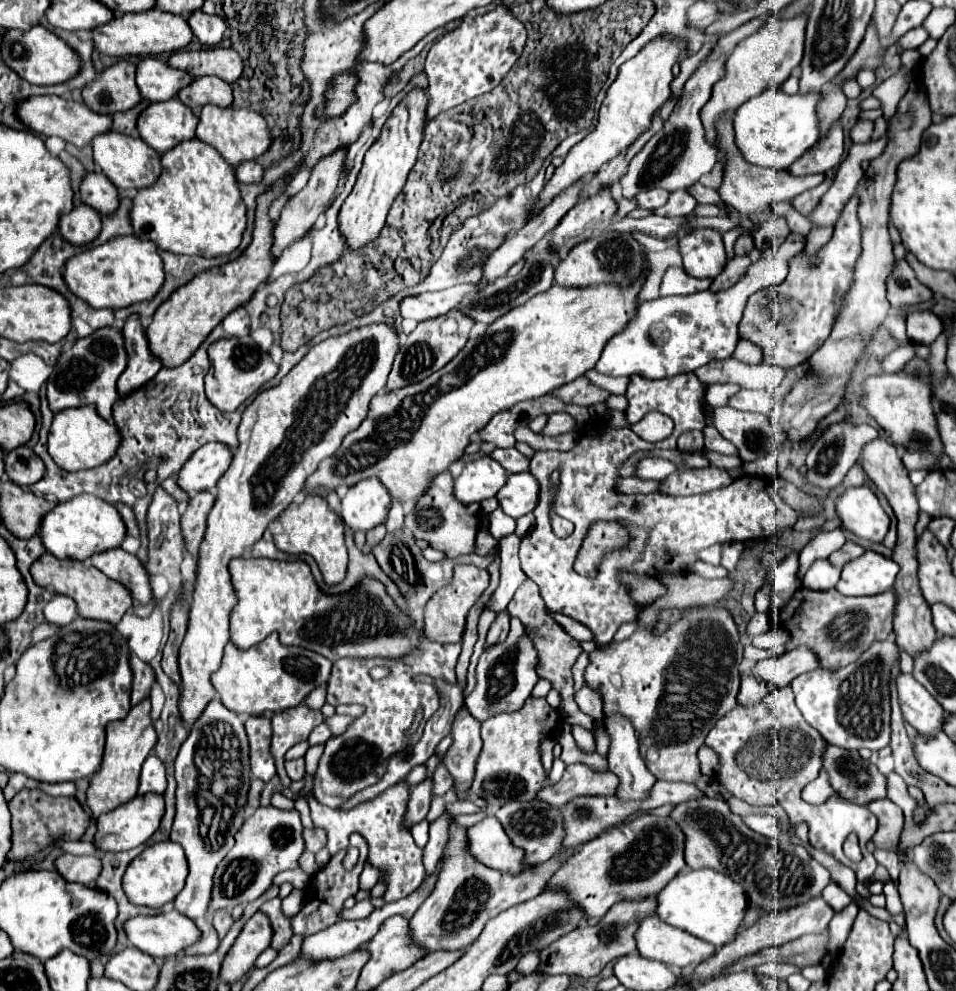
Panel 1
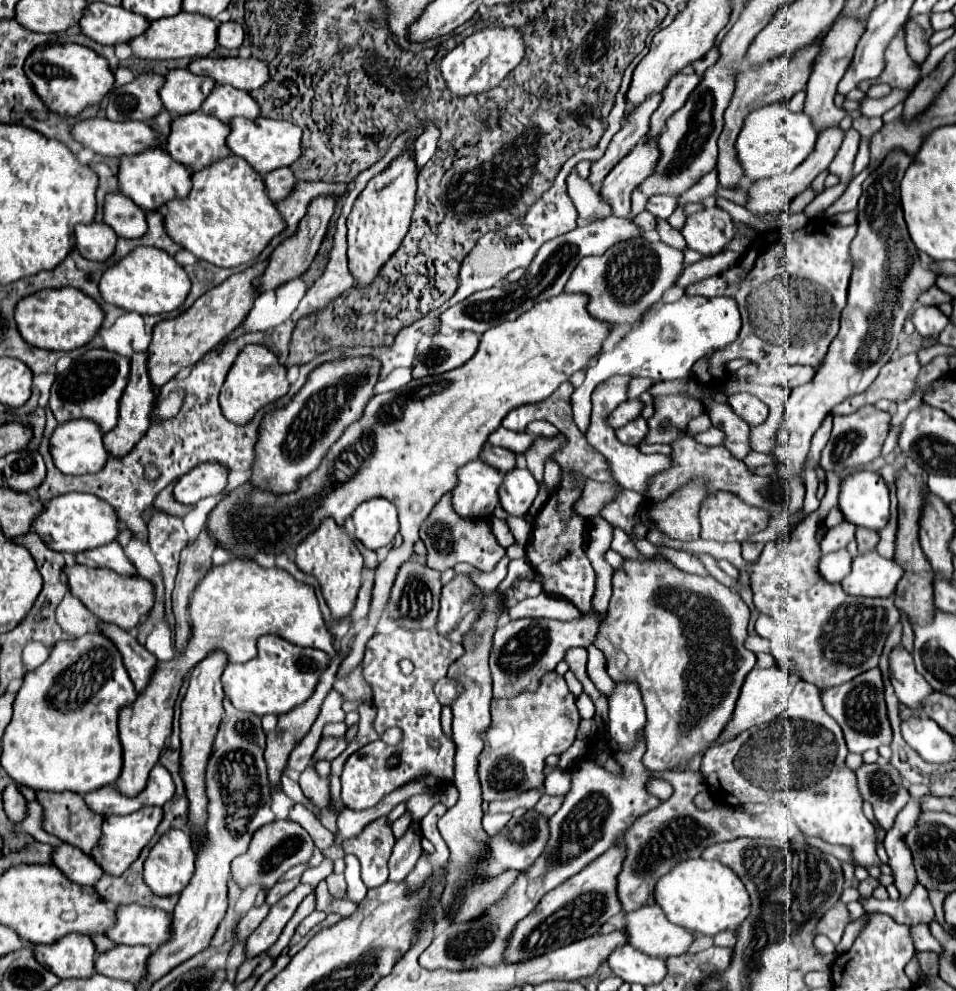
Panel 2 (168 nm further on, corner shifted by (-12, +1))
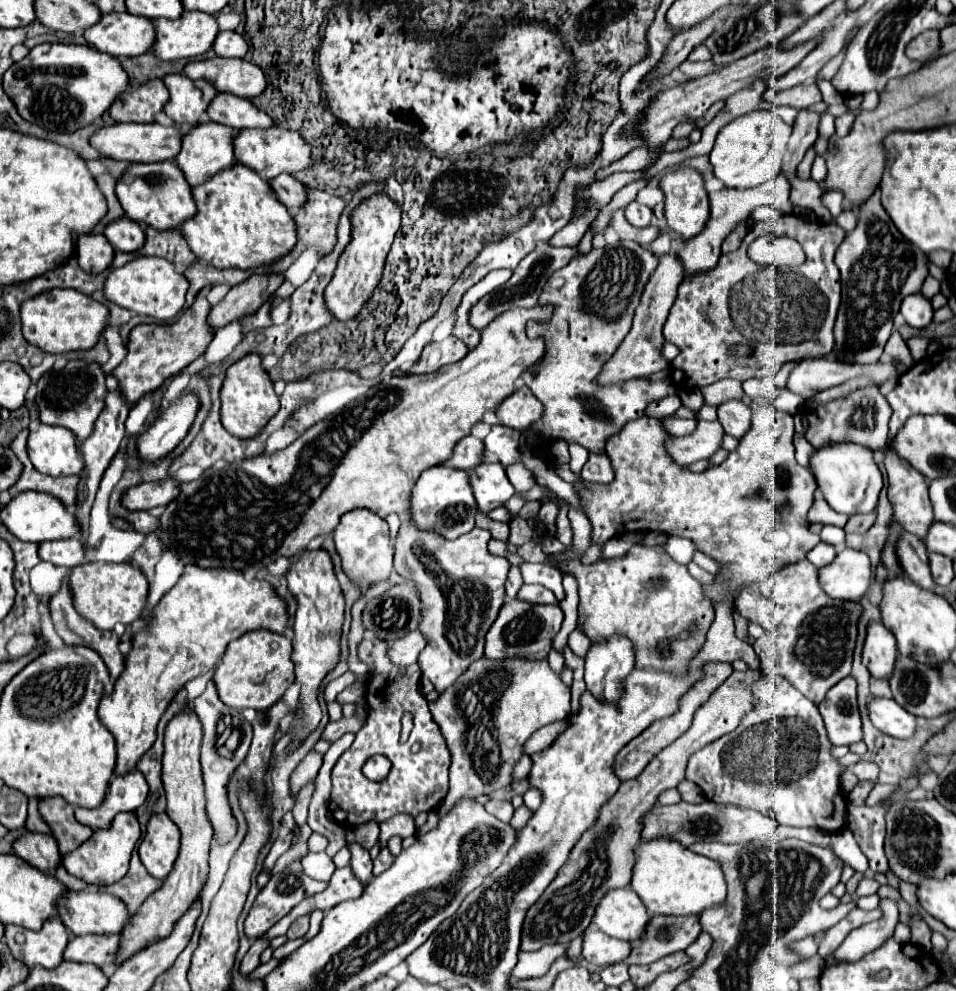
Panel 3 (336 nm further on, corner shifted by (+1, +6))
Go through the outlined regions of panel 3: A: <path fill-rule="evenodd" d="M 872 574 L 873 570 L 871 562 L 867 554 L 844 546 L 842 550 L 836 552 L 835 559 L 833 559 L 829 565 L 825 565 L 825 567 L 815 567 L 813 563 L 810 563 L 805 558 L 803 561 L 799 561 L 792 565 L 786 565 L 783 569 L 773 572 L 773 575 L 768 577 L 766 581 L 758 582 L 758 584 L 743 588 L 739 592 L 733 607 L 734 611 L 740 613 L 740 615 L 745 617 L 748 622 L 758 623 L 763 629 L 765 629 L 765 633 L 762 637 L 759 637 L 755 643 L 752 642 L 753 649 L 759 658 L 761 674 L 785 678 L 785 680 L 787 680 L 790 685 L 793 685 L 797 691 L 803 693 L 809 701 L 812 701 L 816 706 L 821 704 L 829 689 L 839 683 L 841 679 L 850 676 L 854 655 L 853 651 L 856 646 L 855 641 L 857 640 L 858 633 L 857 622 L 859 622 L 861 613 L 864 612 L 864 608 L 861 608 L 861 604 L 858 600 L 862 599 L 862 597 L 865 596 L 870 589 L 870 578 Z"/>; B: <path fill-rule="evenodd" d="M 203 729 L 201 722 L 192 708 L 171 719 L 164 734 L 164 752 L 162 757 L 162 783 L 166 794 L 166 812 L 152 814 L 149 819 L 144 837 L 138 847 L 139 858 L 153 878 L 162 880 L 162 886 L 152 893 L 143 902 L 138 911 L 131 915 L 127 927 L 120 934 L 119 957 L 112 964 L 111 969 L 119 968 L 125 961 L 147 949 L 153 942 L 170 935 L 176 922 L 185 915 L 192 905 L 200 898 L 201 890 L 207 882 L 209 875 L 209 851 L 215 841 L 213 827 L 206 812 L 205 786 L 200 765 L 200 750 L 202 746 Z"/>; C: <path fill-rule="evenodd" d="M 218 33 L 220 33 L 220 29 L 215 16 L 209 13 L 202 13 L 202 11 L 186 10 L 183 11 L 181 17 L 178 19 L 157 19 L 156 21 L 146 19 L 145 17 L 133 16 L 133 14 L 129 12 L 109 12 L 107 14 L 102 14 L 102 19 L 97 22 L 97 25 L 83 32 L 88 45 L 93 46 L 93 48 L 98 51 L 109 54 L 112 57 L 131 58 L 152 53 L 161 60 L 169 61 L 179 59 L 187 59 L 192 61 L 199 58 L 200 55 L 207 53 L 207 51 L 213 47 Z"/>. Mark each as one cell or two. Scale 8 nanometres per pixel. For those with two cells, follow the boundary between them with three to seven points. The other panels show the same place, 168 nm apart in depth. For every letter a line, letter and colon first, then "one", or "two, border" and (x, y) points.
A: two, border (818, 568), (817, 579), (820, 588), (824, 592), (833, 598), (857, 601)
B: two, border (166, 812), (179, 831), (179, 847), (173, 866), (164, 877), (164, 880)
C: two, border (155, 21), (153, 24), (156, 39), (152, 52)

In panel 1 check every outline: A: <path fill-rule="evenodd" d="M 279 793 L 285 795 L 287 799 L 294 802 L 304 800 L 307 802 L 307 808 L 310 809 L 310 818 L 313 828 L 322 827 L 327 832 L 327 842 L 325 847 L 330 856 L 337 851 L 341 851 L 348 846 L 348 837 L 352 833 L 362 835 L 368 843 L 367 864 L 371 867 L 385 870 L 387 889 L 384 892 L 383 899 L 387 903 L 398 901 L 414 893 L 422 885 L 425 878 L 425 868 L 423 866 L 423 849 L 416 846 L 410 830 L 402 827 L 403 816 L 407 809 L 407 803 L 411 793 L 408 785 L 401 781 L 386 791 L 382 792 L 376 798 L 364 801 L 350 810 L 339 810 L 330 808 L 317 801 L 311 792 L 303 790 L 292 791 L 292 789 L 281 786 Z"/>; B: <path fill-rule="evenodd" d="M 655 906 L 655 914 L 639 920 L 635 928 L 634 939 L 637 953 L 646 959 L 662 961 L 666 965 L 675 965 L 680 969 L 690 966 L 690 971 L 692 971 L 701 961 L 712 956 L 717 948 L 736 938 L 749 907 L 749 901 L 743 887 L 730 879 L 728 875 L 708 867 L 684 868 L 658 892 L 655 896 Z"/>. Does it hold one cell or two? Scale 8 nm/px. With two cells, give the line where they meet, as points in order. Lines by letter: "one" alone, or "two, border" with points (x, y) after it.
A: one
B: two, border (655, 914), (663, 922), (686, 930), (709, 942), (715, 949)

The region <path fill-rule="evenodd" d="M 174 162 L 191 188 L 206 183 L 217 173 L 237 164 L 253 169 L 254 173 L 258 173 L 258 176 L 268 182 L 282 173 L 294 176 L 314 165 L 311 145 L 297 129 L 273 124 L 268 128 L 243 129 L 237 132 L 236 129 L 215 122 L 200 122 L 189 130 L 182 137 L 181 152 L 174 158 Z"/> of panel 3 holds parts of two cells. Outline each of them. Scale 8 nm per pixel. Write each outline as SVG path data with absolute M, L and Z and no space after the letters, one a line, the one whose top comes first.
M215 122L198 123L189 133L182 137L181 152L178 153L174 162L181 169L191 188L209 181L217 173L225 169L231 169L239 164L233 146L234 137L238 134L236 129Z
M273 124L268 128L251 128L238 131L233 141L237 161L254 173L271 181L282 173L292 176L297 172L308 170L314 165L312 148L310 143L300 135L297 129L285 128L279 124Z

